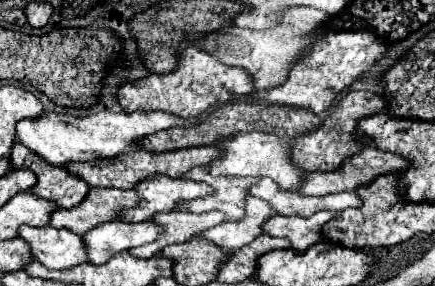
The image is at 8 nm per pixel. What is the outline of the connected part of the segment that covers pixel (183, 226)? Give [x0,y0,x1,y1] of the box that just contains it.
[131,211,227,257]

